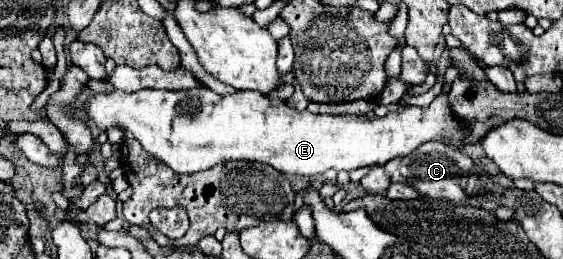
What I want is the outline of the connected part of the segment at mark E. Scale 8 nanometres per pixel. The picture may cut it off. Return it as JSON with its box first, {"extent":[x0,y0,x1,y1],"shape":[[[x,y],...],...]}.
{"extent":[85,89,467,175],"shape":[[[141,89],[135,93],[111,91],[111,93],[95,93],[87,99],[85,119],[99,127],[101,131],[121,129],[133,133],[133,137],[141,143],[141,147],[169,165],[175,173],[199,173],[215,167],[217,163],[227,161],[251,161],[265,163],[283,175],[321,175],[327,169],[335,171],[353,171],[365,165],[385,165],[389,159],[405,157],[413,149],[417,149],[425,141],[441,141],[463,147],[463,139],[467,135],[467,127],[455,121],[447,95],[439,95],[433,99],[429,107],[405,107],[395,113],[387,113],[385,117],[357,117],[357,115],[315,115],[311,111],[295,111],[281,99],[267,99],[255,91],[239,91],[235,95],[217,95],[211,89],[189,89],[189,91],[157,91],[157,89]]]}

